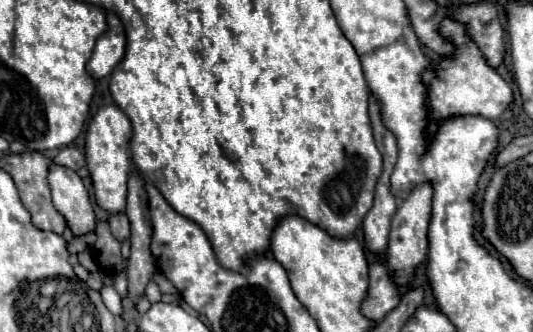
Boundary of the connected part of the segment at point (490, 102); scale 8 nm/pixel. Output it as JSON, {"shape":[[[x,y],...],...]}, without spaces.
{"shape":[[[445,17],[439,23],[439,35],[449,41],[455,51],[433,61],[431,67],[423,69],[421,81],[427,85],[427,127],[425,139],[433,141],[437,129],[445,119],[461,115],[479,115],[485,119],[497,119],[513,101],[511,85],[487,63],[479,45],[469,37],[467,25]]]}

